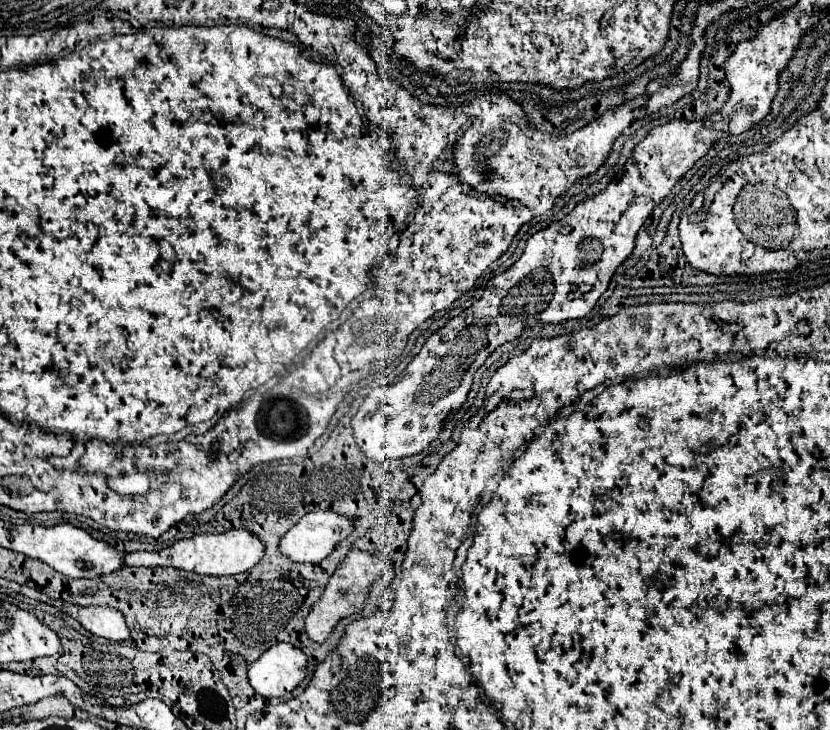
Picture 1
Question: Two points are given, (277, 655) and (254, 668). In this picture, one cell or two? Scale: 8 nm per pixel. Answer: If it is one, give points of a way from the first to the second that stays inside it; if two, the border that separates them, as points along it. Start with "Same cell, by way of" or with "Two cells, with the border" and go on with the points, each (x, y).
Same cell, by way of (265, 667)

